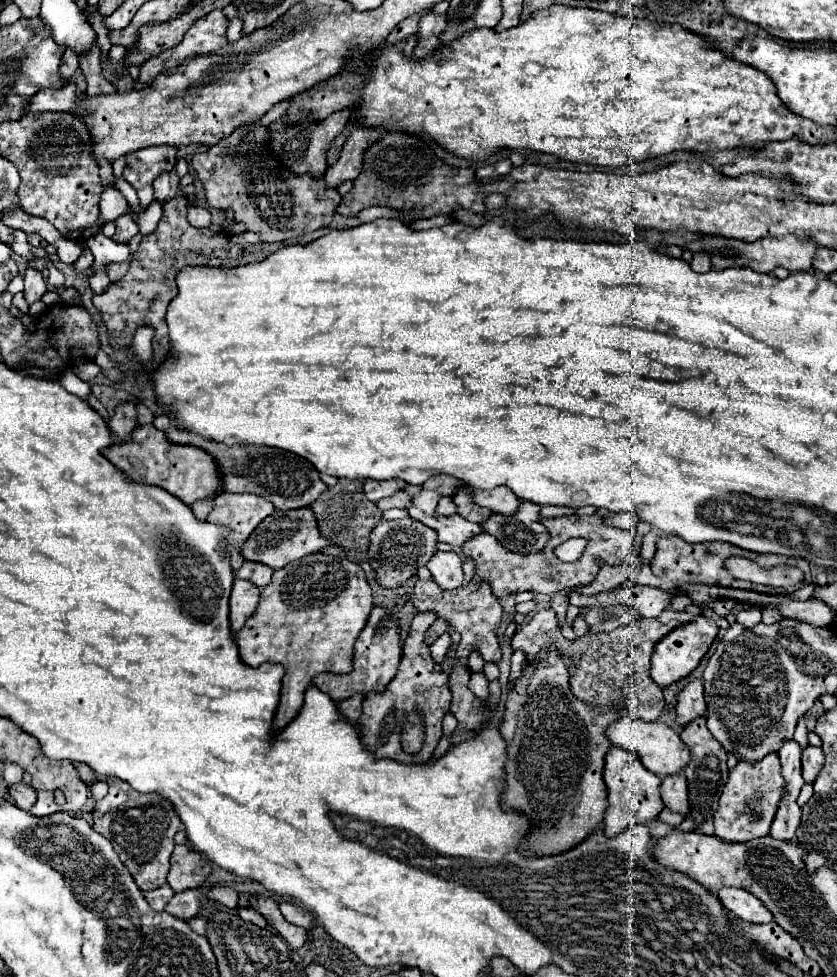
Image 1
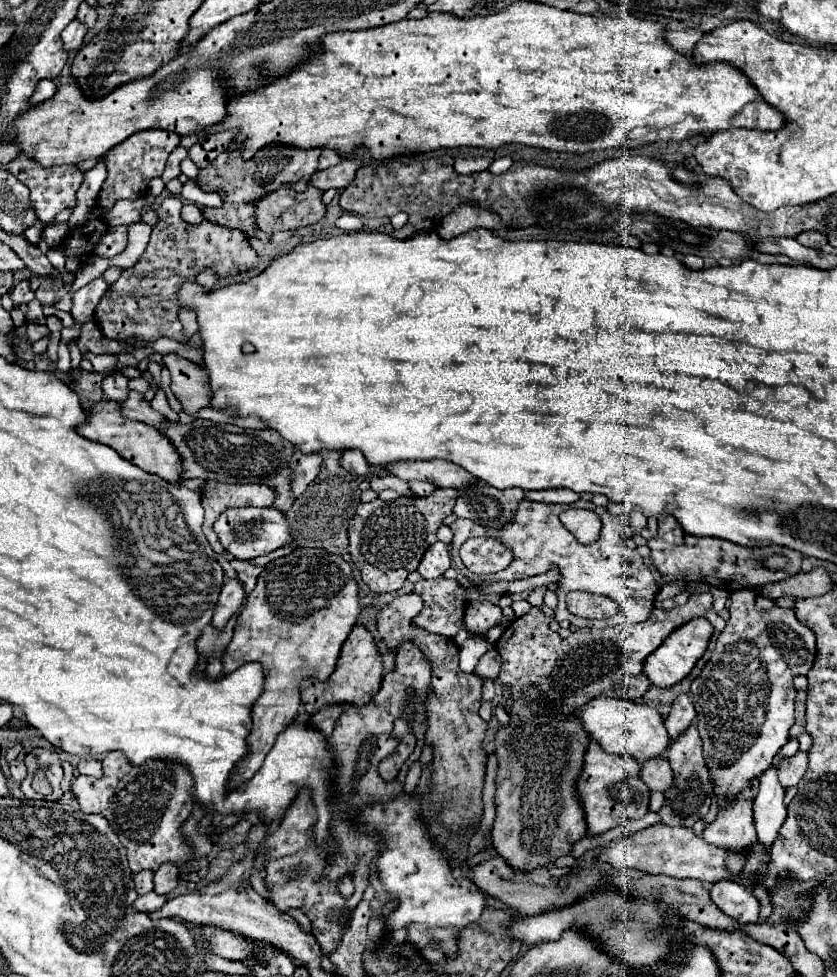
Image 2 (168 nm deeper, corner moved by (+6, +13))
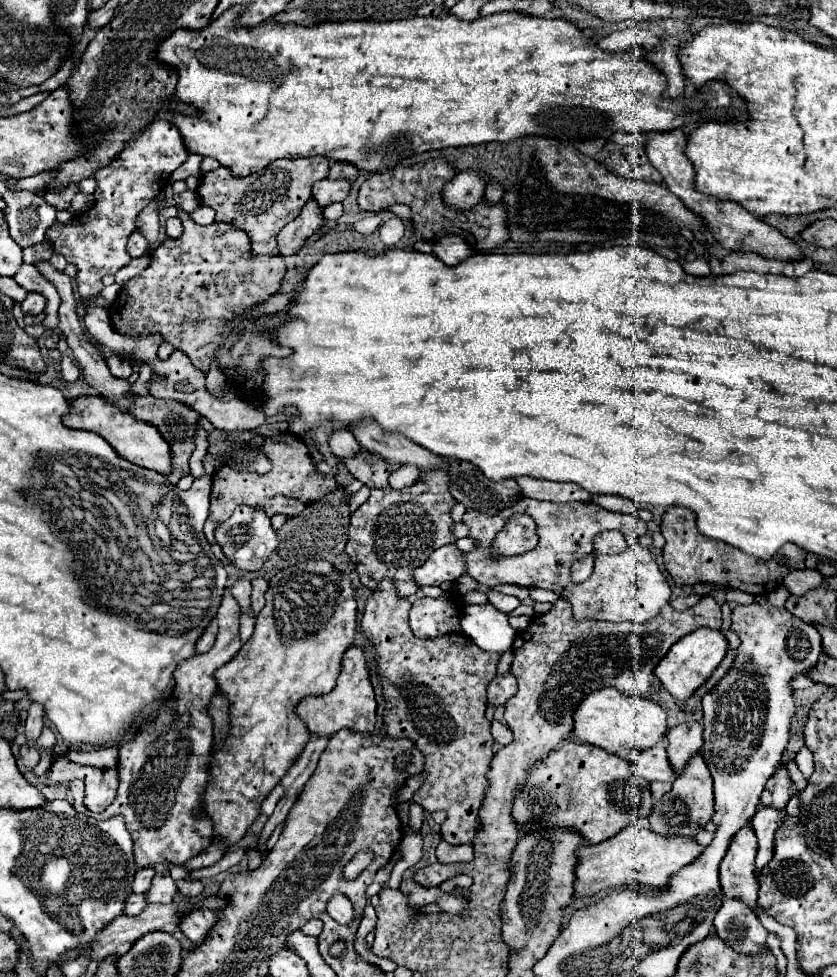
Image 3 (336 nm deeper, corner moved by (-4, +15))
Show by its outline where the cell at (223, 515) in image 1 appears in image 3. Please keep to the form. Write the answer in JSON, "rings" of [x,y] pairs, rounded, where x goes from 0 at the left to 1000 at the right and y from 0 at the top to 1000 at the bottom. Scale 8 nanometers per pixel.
{"rings":[[[339,441],[327,447],[306,445],[301,449],[299,458],[301,460],[313,458],[325,474],[325,480],[318,486],[296,484],[296,482],[280,482],[272,476],[268,476],[263,482],[258,482],[256,494],[253,494],[253,509],[251,509],[251,531],[256,533],[256,537],[260,537],[263,533],[270,533],[284,517],[311,517],[311,515],[318,515],[325,507],[354,509],[363,517],[368,517],[368,515],[378,515],[387,507],[401,503],[399,488],[385,486],[378,482],[378,474],[370,470],[366,453],[358,447],[346,445],[346,441]]]}

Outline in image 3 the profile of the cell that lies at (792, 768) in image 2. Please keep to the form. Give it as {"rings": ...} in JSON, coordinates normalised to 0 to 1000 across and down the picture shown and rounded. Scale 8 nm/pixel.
{"rings":[[[937,785],[927,787],[927,791],[918,797],[915,808],[908,816],[908,824],[910,826],[927,826],[927,828],[937,828],[941,818],[946,816],[946,799],[941,795],[941,789]]]}

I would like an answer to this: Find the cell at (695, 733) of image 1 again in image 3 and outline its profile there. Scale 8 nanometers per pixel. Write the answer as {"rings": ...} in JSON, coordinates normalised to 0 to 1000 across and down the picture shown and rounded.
{"rings":[[[839,773],[827,775],[827,779],[822,779],[822,783],[817,785],[817,789],[808,795],[808,799],[803,801],[803,810],[798,810],[779,828],[777,836],[774,836],[774,844],[781,853],[793,855],[793,857],[805,857],[805,855],[815,855],[815,857],[832,857],[832,853],[836,849],[841,849],[841,844],[851,838],[853,832],[853,810],[851,810],[851,795],[841,783]]]}

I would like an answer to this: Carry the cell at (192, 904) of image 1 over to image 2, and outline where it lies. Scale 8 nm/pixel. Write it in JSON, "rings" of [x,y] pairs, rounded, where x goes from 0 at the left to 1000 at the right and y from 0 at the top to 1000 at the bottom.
{"rings":[[[182,912],[182,914],[177,914],[177,916],[165,918],[165,920],[162,920],[162,928],[170,930],[170,932],[174,932],[174,934],[182,934],[182,932],[191,930],[198,922],[201,922],[198,916],[184,916],[184,912]]]}

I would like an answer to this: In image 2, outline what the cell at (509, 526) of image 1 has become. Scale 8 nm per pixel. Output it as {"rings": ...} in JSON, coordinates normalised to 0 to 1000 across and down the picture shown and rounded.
{"rings":[[[576,492],[547,503],[547,515],[542,519],[545,529],[564,531],[576,539],[600,541],[614,531],[614,525],[626,511],[624,501],[590,501]]]}

